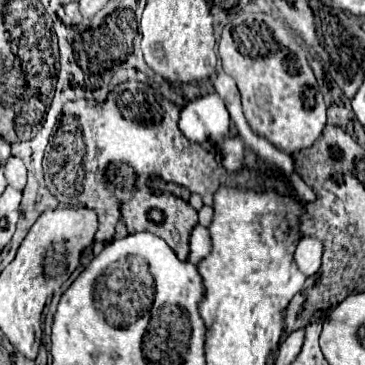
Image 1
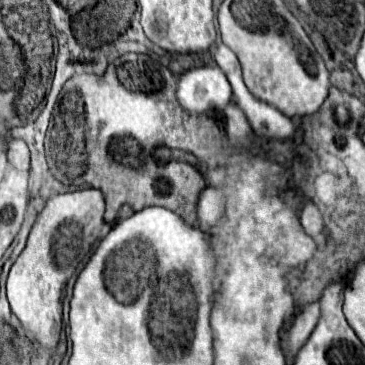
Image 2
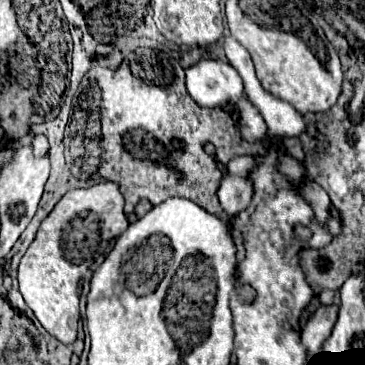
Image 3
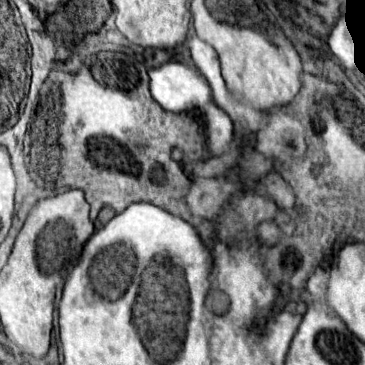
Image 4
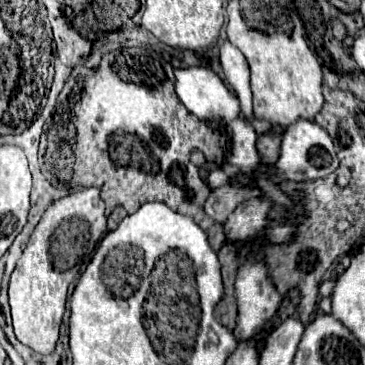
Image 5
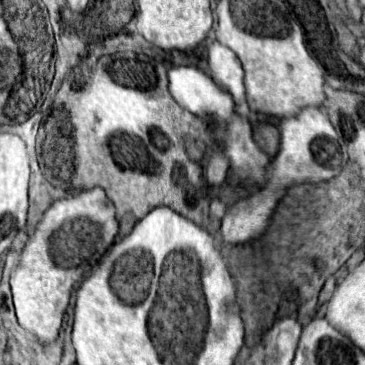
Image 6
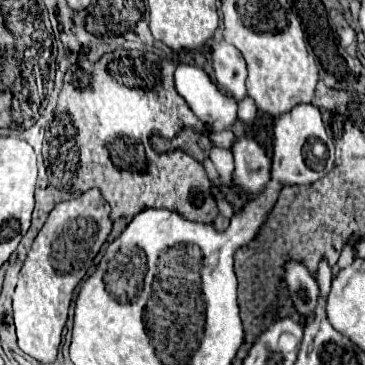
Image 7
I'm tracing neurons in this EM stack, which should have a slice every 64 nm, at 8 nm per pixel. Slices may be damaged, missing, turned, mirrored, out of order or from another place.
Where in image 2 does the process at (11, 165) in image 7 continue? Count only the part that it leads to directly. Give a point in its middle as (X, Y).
(8, 201)

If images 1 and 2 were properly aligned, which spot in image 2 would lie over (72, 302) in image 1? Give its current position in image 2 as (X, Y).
(85, 284)

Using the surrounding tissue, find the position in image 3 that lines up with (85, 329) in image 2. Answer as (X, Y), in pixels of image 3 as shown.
(102, 324)

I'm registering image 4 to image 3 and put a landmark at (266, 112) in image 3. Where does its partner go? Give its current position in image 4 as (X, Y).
(231, 112)

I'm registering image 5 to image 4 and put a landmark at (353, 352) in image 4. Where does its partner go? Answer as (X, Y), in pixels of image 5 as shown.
(359, 359)

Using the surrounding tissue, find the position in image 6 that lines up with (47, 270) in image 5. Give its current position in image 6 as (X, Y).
(48, 265)

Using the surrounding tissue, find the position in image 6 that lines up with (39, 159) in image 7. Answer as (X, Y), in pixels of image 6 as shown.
(32, 154)

